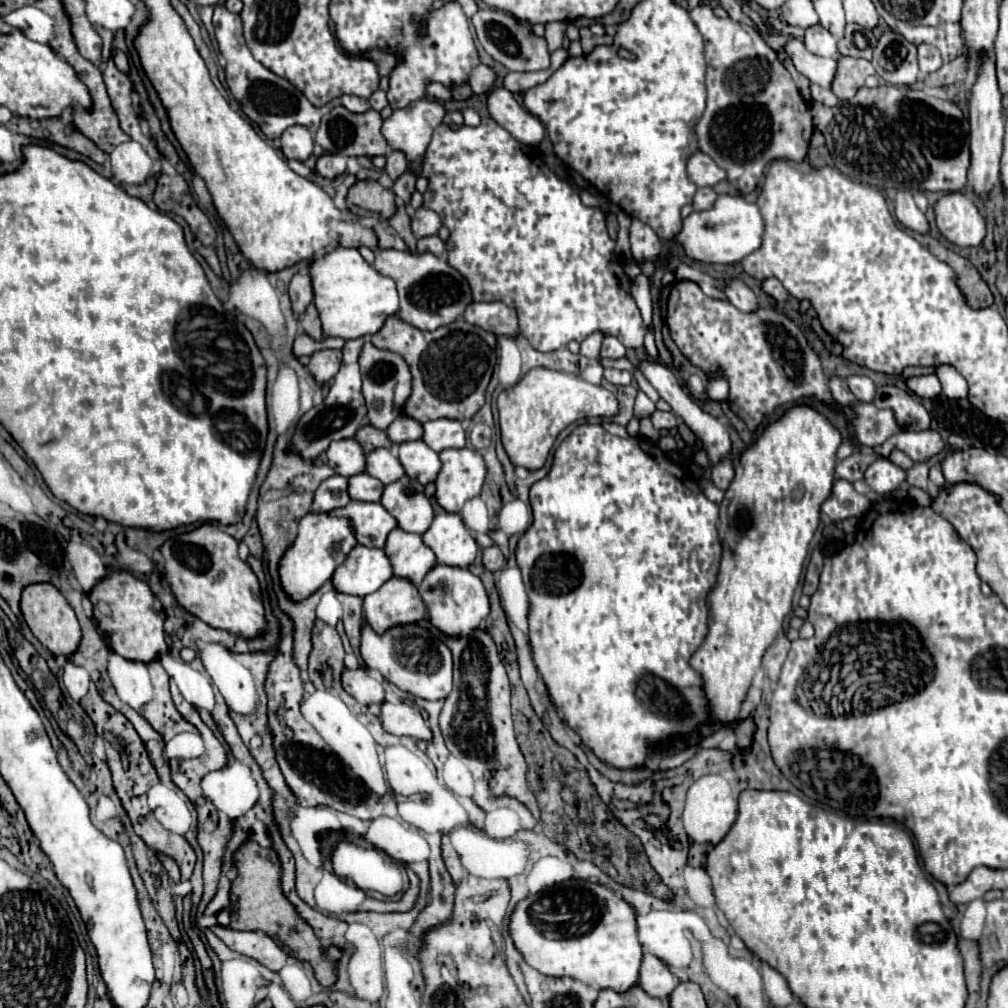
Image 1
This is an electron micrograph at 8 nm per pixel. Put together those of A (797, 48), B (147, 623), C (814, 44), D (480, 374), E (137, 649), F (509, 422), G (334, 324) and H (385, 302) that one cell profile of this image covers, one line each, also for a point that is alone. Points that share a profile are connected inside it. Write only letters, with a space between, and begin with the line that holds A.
A
B E
C
D
F
G H

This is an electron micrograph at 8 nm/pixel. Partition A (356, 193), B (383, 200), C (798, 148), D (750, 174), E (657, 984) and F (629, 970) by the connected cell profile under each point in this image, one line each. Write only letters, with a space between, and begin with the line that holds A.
A B
C D
E
F

